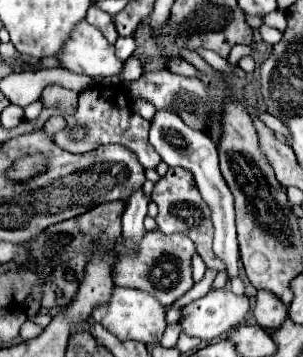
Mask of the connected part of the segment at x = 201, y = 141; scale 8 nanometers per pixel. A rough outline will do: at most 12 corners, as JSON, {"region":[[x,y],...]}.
{"region":[[167,108],[149,142],[183,166],[211,210],[213,252],[229,280],[239,274],[233,194],[209,136]]}

